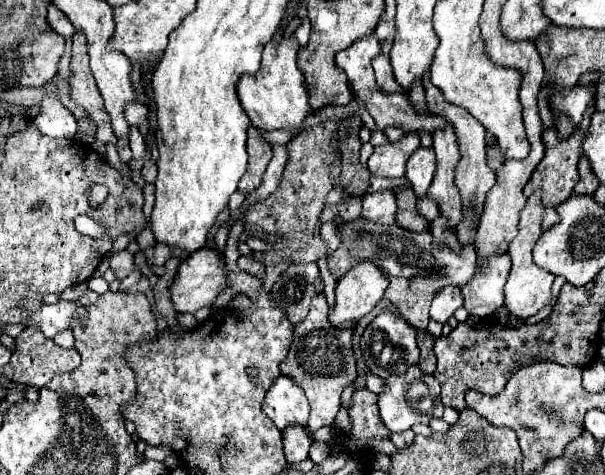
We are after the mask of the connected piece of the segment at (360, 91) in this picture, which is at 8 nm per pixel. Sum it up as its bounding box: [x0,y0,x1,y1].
[335,34,445,146]

